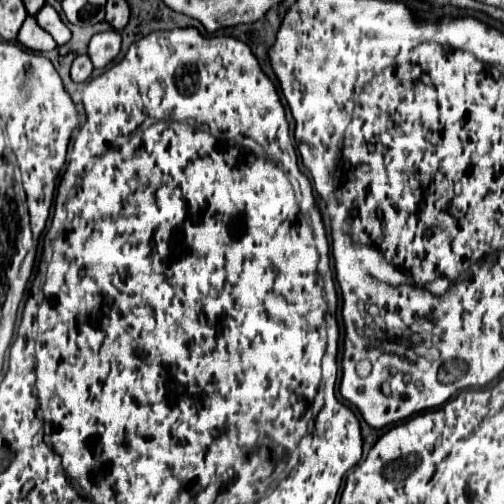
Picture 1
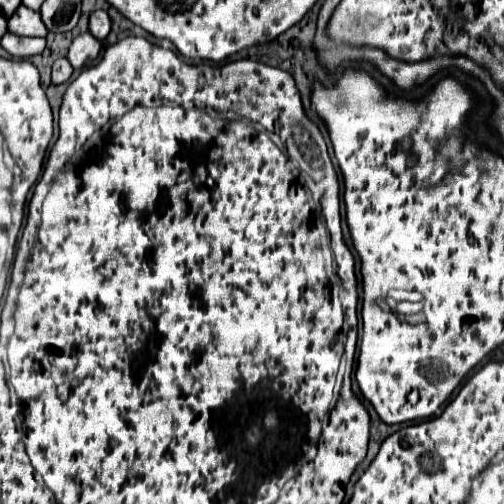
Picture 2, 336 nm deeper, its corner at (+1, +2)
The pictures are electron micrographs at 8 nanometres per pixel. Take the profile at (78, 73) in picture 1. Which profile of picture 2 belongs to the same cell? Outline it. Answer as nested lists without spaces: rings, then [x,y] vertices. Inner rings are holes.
[[[57,59],[57,61],[55,61],[55,65],[53,65],[51,81],[53,81],[55,85],[59,85],[59,83],[69,81],[69,77],[71,77],[71,75],[73,75],[73,67],[71,67],[71,63],[69,63],[67,59]]]

